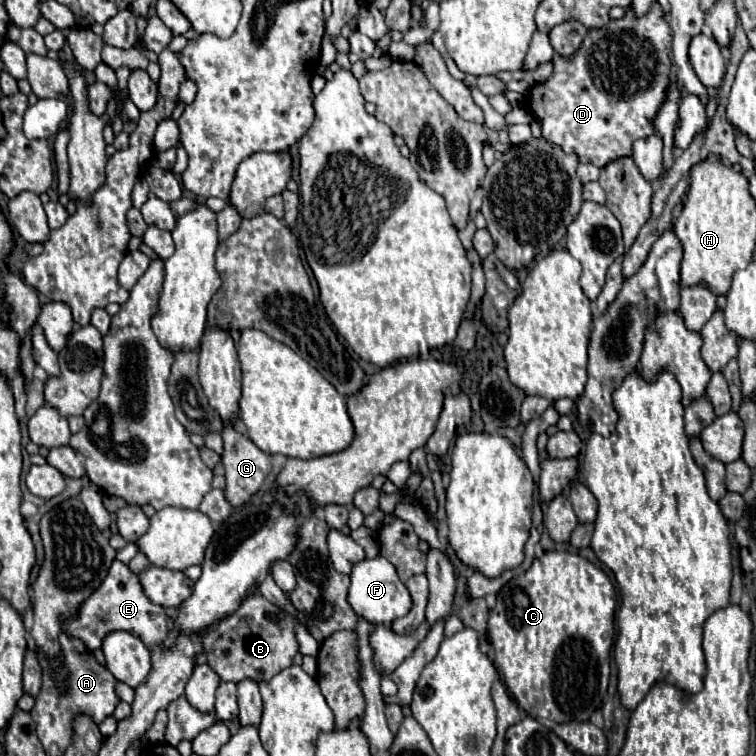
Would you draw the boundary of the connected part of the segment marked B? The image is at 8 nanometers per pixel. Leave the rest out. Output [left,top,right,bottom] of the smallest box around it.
[202,593,298,683]

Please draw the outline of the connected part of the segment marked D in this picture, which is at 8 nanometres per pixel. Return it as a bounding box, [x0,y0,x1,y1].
[526,3,672,167]

